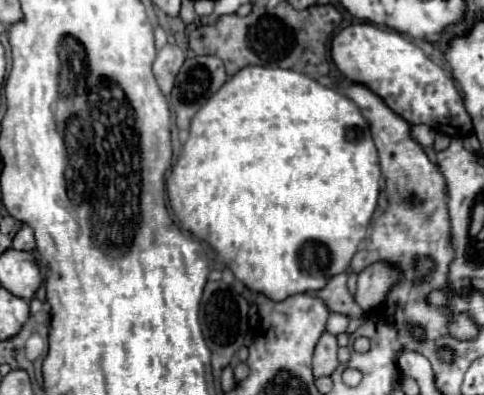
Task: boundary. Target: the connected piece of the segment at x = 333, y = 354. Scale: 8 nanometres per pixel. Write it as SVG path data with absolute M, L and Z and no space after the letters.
M323 333L315 345L313 355L313 377L319 379L323 375L331 375L337 369L337 339L331 333Z

